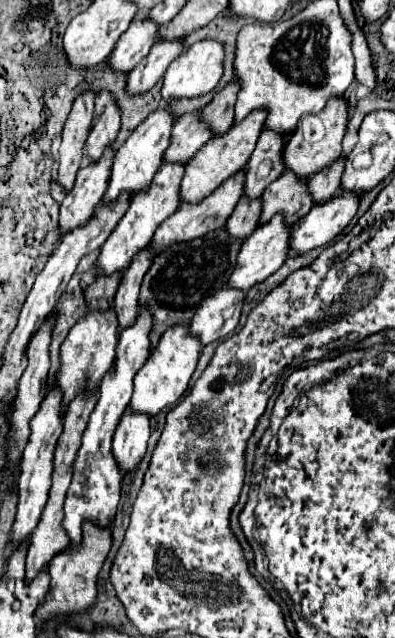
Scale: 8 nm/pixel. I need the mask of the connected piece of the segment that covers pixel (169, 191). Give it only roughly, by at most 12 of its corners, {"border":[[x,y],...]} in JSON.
{"border":[[163,163],[131,199],[97,275],[125,271],[181,205],[183,163]]}

